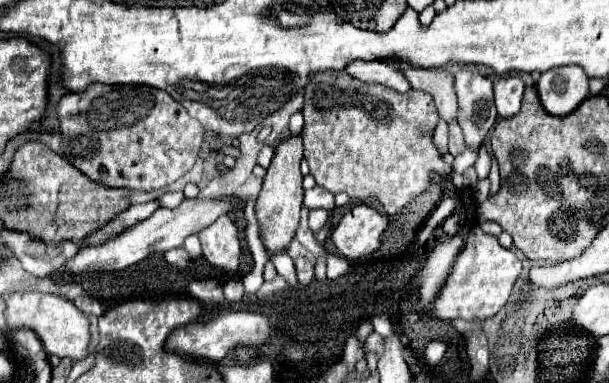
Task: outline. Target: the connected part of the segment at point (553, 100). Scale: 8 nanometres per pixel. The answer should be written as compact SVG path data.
M555 67L541 73L537 81L537 93L543 107L551 115L571 113L589 95L589 77L581 67Z

